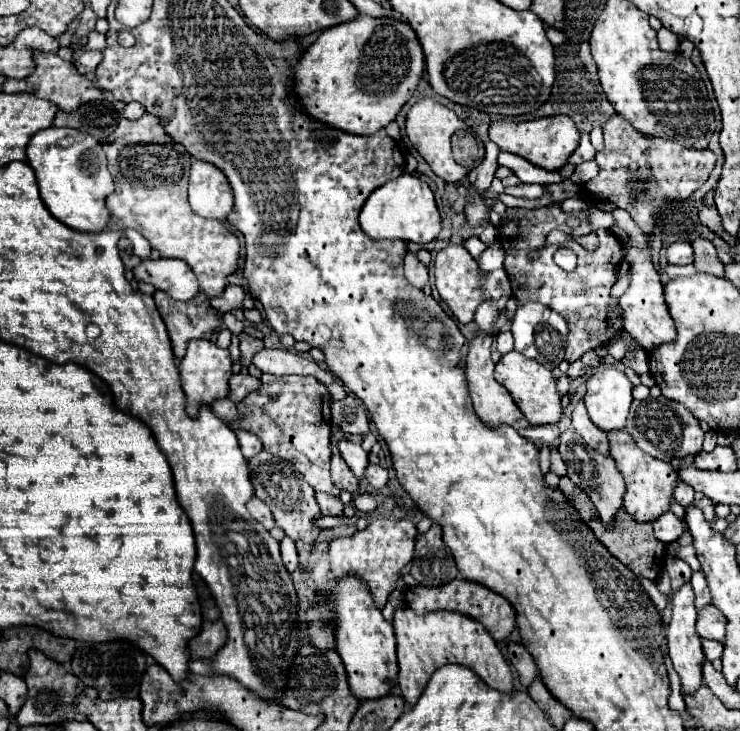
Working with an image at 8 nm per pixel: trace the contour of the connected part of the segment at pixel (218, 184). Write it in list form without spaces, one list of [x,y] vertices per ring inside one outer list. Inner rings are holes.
[[[204,161],[192,163],[188,199],[192,211],[206,219],[226,221],[234,207],[234,193],[226,175],[216,165]]]

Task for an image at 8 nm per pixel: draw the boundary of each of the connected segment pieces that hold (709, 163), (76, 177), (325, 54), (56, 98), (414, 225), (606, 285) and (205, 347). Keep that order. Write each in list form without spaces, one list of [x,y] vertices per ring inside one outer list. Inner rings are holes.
[[[614,115],[604,125],[604,143],[604,151],[596,153],[600,173],[584,187],[588,189],[590,197],[606,197],[620,209],[626,209],[648,237],[654,229],[652,215],[664,205],[664,201],[688,199],[708,179],[716,165],[716,155],[710,149],[696,151],[674,141],[644,137],[634,133],[632,125],[620,115]]]
[[[42,129],[28,143],[28,165],[34,169],[40,197],[52,217],[66,227],[82,233],[104,231],[110,221],[106,197],[114,189],[114,181],[106,169],[106,155],[102,145],[76,129]]]
[[[358,15],[354,21],[324,29],[306,49],[296,63],[294,93],[304,113],[316,121],[352,135],[374,135],[394,121],[422,73],[422,47],[408,23]]]
[[[42,51],[34,53],[34,61],[36,61],[34,75],[30,75],[22,81],[8,79],[4,83],[4,93],[34,93],[40,99],[48,99],[48,101],[56,103],[62,111],[74,111],[74,109],[78,109],[80,105],[84,105],[88,101],[102,99],[102,91],[88,77],[80,75],[78,69],[74,67],[74,63],[62,61],[54,53],[42,53]]]
[[[404,173],[398,179],[378,187],[360,211],[362,231],[372,239],[400,239],[412,243],[430,243],[442,229],[442,219],[434,201],[434,193],[426,181],[416,175]]]
[[[540,207],[540,209],[506,209],[504,215],[500,215],[500,225],[498,225],[498,239],[500,245],[506,253],[504,259],[504,271],[508,273],[508,279],[512,283],[512,295],[518,301],[518,305],[526,305],[530,301],[542,303],[556,313],[560,313],[570,325],[568,333],[568,345],[566,345],[566,361],[574,363],[578,361],[586,351],[594,351],[612,339],[616,339],[618,333],[624,331],[622,325],[622,313],[620,313],[620,303],[618,299],[610,297],[610,289],[616,283],[616,273],[620,263],[624,261],[624,247],[620,239],[610,231],[610,229],[598,229],[594,231],[600,239],[600,247],[596,253],[588,253],[584,247],[576,243],[576,237],[592,233],[592,227],[588,223],[590,209],[578,211],[576,215],[580,217],[580,227],[570,229],[566,225],[570,213],[562,211],[562,207]],[[552,229],[564,231],[570,239],[570,249],[578,257],[578,267],[572,273],[562,271],[554,263],[554,251],[558,249],[556,245],[546,245],[546,237]],[[530,251],[540,251],[540,257],[530,261],[528,253]]]
[[[194,339],[188,343],[186,357],[178,361],[180,377],[182,377],[182,387],[188,399],[188,415],[196,417],[198,409],[204,405],[212,405],[218,399],[228,397],[228,379],[232,377],[232,359],[228,349],[220,349],[210,341],[204,339]]]

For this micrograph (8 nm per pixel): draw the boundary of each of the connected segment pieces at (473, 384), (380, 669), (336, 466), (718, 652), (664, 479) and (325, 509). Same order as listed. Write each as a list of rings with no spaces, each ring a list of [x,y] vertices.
[[[486,301],[478,307],[474,321],[478,323],[480,333],[470,341],[470,351],[468,351],[468,361],[466,361],[466,379],[468,379],[470,397],[472,397],[472,403],[474,403],[474,411],[484,425],[488,425],[488,427],[512,425],[514,429],[524,429],[530,423],[522,415],[522,411],[516,407],[510,393],[494,379],[494,363],[490,359],[490,345],[492,345],[492,325],[494,325],[496,319],[498,319],[498,311],[492,305],[492,301]]]
[[[322,557],[312,569],[312,579],[316,581],[318,589],[328,589],[330,593],[330,605],[336,613],[336,643],[338,643],[338,655],[344,661],[346,673],[348,673],[348,685],[352,695],[356,695],[358,701],[364,699],[378,699],[390,693],[390,689],[396,685],[398,679],[398,661],[396,661],[396,639],[392,625],[382,617],[382,613],[376,609],[372,595],[368,593],[368,587],[358,577],[342,577],[338,581],[330,581],[330,565],[328,559]]]
[[[340,453],[332,455],[332,481],[338,489],[346,489],[350,493],[358,491],[358,479],[346,465],[346,461],[340,457]]]
[[[702,641],[702,647],[704,647],[704,655],[706,655],[708,661],[714,661],[714,659],[722,657],[724,645],[720,641]]]
[[[624,429],[608,433],[608,441],[610,441],[610,457],[616,461],[616,467],[626,481],[626,495],[624,495],[626,513],[638,523],[650,523],[656,521],[660,515],[668,513],[670,501],[674,497],[674,487],[678,485],[678,473],[672,469],[672,465],[648,457],[636,445],[636,441],[628,437]]]
[[[316,493],[316,501],[318,501],[320,509],[322,509],[322,515],[336,517],[336,515],[342,515],[342,511],[344,511],[344,503],[338,497],[334,497],[334,495]]]

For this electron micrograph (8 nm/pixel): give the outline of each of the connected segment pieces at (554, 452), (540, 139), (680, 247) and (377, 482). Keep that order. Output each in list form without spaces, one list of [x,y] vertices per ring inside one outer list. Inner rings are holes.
[[[553,447],[550,451],[550,470],[554,472],[559,477],[564,477],[567,475],[567,468],[564,461],[559,454],[558,448]]]
[[[544,117],[522,123],[496,121],[490,125],[490,141],[494,141],[500,147],[500,151],[520,155],[536,167],[542,167],[546,171],[560,171],[568,163],[568,157],[578,147],[580,133],[570,117]]]
[[[684,241],[672,243],[668,247],[668,251],[666,251],[666,257],[668,257],[668,263],[670,265],[690,265],[690,263],[694,263],[692,245],[690,243],[684,243]]]
[[[368,465],[364,479],[374,487],[374,489],[382,489],[388,483],[388,471],[382,469],[380,465]]]

